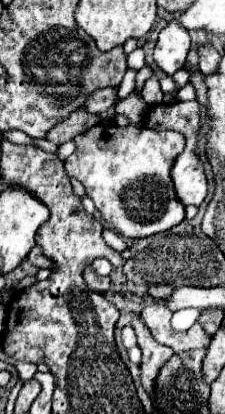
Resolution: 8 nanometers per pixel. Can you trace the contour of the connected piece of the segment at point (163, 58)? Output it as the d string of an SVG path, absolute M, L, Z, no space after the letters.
M172 18L158 34L154 62L168 76L174 76L174 72L178 72L184 66L188 50L190 50L190 34L188 30L184 30L184 26L180 26L176 18Z

